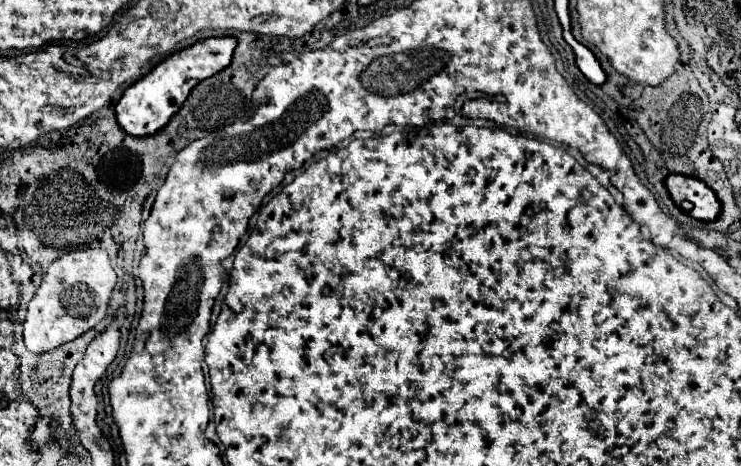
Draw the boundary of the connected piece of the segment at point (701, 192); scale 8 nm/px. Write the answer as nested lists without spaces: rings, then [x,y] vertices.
[[[670,173],[664,181],[670,199],[680,205],[682,201],[690,201],[694,207],[690,211],[690,215],[694,219],[700,221],[714,221],[718,217],[720,211],[720,203],[714,195],[714,191],[710,191],[702,181],[696,181],[694,177],[686,177],[686,175],[674,175]]]

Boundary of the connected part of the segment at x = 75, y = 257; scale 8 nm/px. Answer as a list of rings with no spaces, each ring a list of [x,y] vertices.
[[[78,249],[56,259],[34,299],[28,303],[24,321],[24,343],[32,353],[48,353],[68,341],[74,341],[106,317],[108,301],[116,287],[116,271],[102,249]]]

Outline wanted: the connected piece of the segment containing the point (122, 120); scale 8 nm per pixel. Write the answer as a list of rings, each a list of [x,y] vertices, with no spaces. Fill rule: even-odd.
[[[216,37],[216,39],[202,39],[192,47],[164,59],[148,75],[144,75],[130,89],[126,89],[122,99],[116,103],[116,121],[122,127],[122,131],[132,137],[148,137],[164,129],[168,121],[180,111],[192,87],[196,87],[200,81],[216,75],[218,71],[230,65],[234,49],[236,49],[234,37]]]

